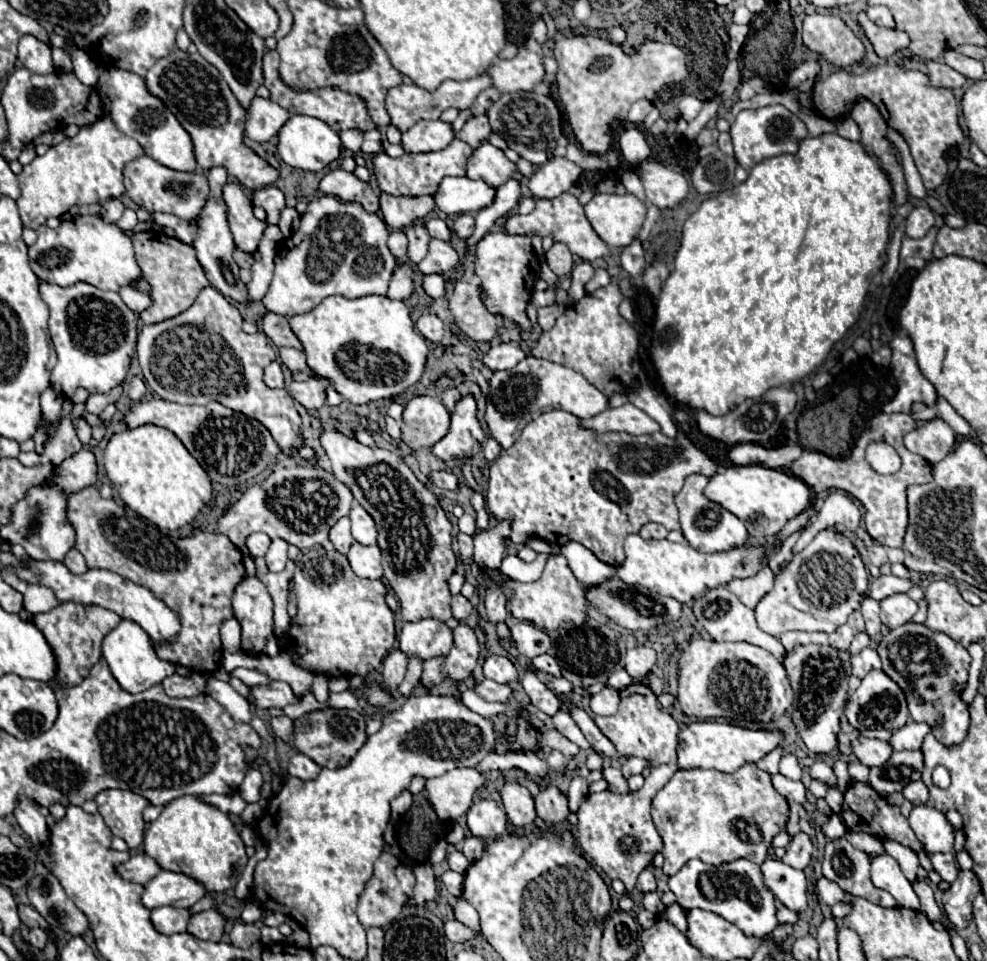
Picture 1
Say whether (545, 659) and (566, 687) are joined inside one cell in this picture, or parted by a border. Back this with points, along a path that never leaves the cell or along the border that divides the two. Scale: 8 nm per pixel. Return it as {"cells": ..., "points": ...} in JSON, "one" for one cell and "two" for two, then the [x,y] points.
{"cells":"two","points":[[537,671],[540,671],[544,674],[549,674],[549,677],[563,677]]}

